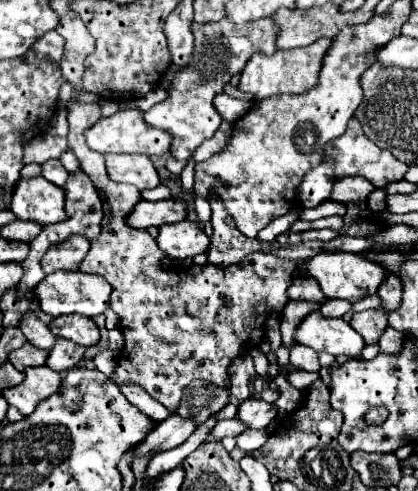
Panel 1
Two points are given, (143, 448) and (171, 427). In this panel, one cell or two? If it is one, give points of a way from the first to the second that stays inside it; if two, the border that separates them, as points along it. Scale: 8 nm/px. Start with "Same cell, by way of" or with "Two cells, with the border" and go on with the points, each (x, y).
Same cell, by way of (157, 441)

